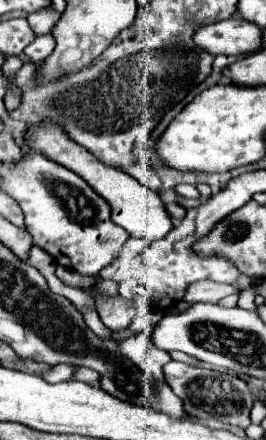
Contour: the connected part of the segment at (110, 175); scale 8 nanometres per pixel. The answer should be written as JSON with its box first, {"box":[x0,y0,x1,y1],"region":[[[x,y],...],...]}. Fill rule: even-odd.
{"box":[29,124,173,240],"region":[[[55,124],[33,126],[31,132],[29,132],[29,146],[33,150],[49,156],[51,160],[67,166],[75,174],[79,174],[97,194],[101,194],[101,198],[105,198],[105,202],[109,202],[113,222],[117,226],[125,228],[129,236],[143,238],[143,240],[159,240],[159,238],[167,236],[167,232],[173,228],[171,216],[167,214],[167,210],[165,210],[157,192],[153,192],[151,188],[141,184],[137,178],[133,178],[129,174],[123,174],[121,170],[115,170],[115,168],[109,168],[109,166],[101,164],[85,148],[71,142],[59,126],[55,126]]]}

